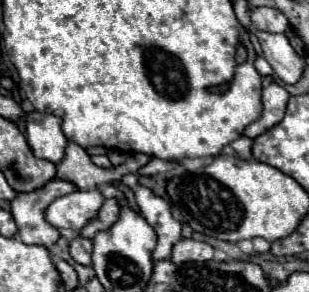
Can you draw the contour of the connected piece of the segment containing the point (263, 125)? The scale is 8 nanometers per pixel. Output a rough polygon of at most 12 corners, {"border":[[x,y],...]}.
{"border":[[277,82],[263,88],[261,118],[245,128],[255,138],[283,118],[287,90]]}

